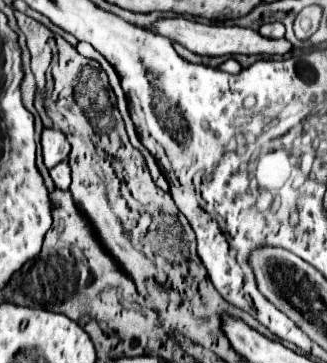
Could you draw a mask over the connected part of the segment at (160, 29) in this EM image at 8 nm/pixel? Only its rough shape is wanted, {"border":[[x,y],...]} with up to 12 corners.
{"border":[[184,17],[152,29],[198,55],[286,55],[288,39]]}

